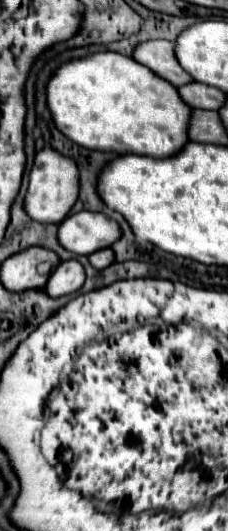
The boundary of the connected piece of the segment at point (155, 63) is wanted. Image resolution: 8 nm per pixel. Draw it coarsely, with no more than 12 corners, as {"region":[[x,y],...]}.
{"region":[[143,41],[131,57],[175,87],[193,81],[179,67],[173,41]]}

